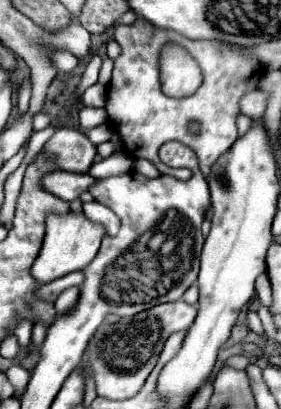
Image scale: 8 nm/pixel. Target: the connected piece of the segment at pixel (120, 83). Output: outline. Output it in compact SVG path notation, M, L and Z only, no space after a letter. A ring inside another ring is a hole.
M138 19L132 25L118 25L114 27L114 31L116 31L114 39L122 45L122 55L114 61L112 81L108 85L106 111L112 127L118 129L116 133L120 135L126 153L134 159L144 157L152 161L160 173L186 181L192 177L190 169L172 169L158 159L158 149L162 143L180 141L196 153L200 171L204 177L208 177L210 167L216 163L216 159L237 140L236 119L240 114L240 97L244 93L258 89L258 81L264 75L264 67L256 57L242 53L236 45L228 41L218 41L218 39L192 41L176 31L160 29L144 19ZM168 39L182 43L196 57L204 73L204 83L200 85L200 89L184 99L170 99L160 91L158 57L162 45ZM192 121L200 125L198 133L192 133L188 129L188 123Z

